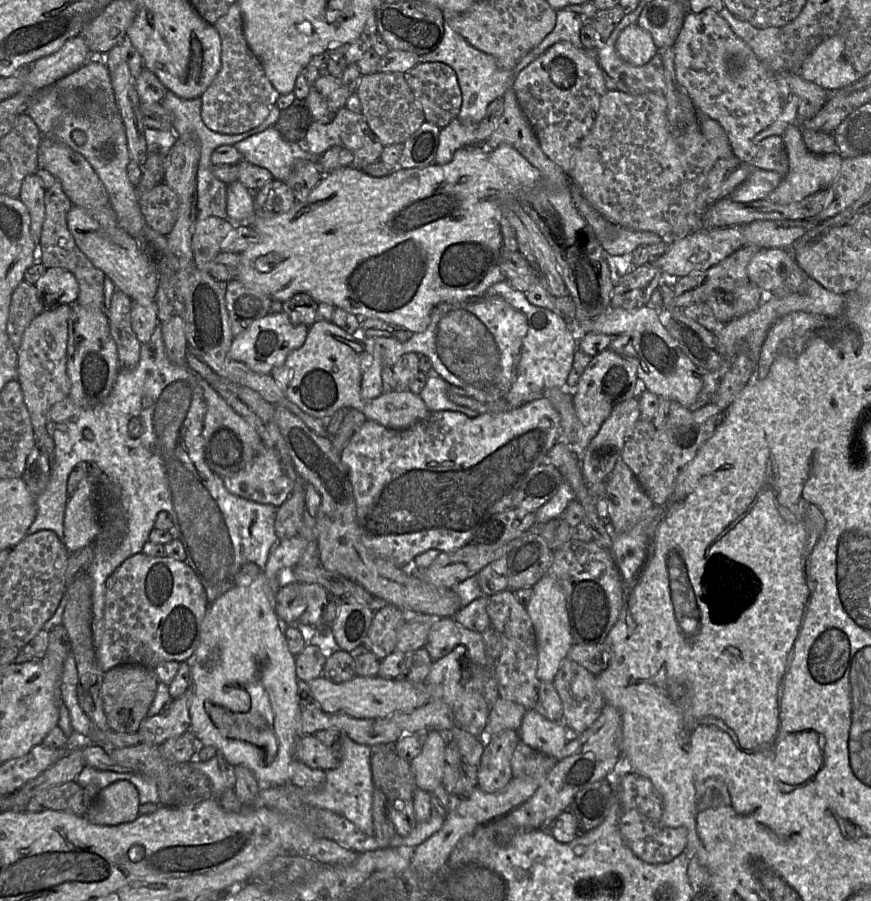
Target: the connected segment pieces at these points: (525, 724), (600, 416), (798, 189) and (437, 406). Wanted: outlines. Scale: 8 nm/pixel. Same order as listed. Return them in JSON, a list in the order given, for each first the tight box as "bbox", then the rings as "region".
[{"bbox":[518,710,571,758],"region":[[[528,710],[518,729],[522,742],[549,757],[558,758],[571,734],[562,721],[548,720],[535,710]]]},{"bbox":[572,348,640,454],"region":[[[609,348],[592,357],[578,384],[573,388],[578,431],[572,448],[577,454],[587,448],[616,405],[640,394],[638,379],[637,366]]]},{"bbox":[768,124,843,204],"region":[[[795,124],[789,126],[782,135],[783,142],[789,157],[789,169],[775,190],[773,190],[768,199],[775,203],[788,204],[799,202],[802,199],[827,189],[838,176],[843,158],[838,154],[815,154],[810,152],[802,139],[801,125]]]},{"bbox":[420,370,478,418],"region":[[[430,370],[420,397],[430,411],[454,411],[471,418],[477,417],[478,412],[449,400],[447,391],[450,385],[446,380]]]}]

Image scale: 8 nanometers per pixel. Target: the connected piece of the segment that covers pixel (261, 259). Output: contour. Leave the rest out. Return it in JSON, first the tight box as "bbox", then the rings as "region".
{"bbox":[226,144,541,333],"region":[[[471,144],[455,151],[447,164],[433,163],[424,168],[396,169],[384,177],[375,177],[352,166],[341,167],[325,174],[304,202],[296,202],[288,211],[271,218],[257,217],[254,210],[254,191],[236,181],[227,185],[226,210],[228,219],[235,226],[253,227],[259,234],[256,243],[251,244],[241,255],[236,278],[246,286],[260,290],[274,301],[285,302],[297,293],[307,293],[317,303],[328,303],[341,308],[360,319],[377,318],[394,323],[412,333],[424,331],[430,320],[433,309],[443,302],[457,303],[470,298],[480,297],[495,283],[505,280],[500,268],[500,257],[503,251],[502,220],[503,206],[510,200],[518,200],[521,193],[535,187],[541,178],[539,170],[515,148],[502,144],[495,150],[487,151],[481,144]]]}

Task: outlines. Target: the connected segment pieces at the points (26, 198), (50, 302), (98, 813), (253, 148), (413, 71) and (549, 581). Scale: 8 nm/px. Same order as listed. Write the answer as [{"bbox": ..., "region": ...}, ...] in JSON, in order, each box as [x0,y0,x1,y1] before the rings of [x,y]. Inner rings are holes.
[{"bbox":[19,173,45,246],"region":[[[34,173],[23,180],[19,199],[26,206],[31,218],[31,234],[36,246],[39,245],[45,219],[45,189],[39,176]]]},{"bbox":[34,268,79,309],"region":[[[47,268],[34,284],[48,309],[77,303],[79,284],[72,272],[63,268]]]},{"bbox":[86,781,139,826],"region":[[[117,781],[100,791],[91,803],[86,819],[96,825],[115,826],[138,816],[139,794],[128,781]]]},{"bbox":[233,126,318,181],"region":[[[270,126],[264,131],[254,134],[233,145],[248,162],[263,167],[270,171],[274,179],[287,181],[290,176],[293,165],[298,160],[315,160],[318,164],[318,158],[314,158],[304,147],[302,143],[291,143],[282,138],[276,127]]]},{"bbox":[404,62,462,128],"region":[[[443,62],[417,63],[404,72],[404,77],[421,107],[425,121],[443,128],[458,117],[462,104],[462,94],[455,71]]]},{"bbox":[526,575,574,682],"region":[[[549,575],[542,577],[533,587],[526,610],[532,621],[538,654],[537,677],[540,682],[552,682],[561,662],[574,644],[570,630],[565,595],[558,583]]]}]

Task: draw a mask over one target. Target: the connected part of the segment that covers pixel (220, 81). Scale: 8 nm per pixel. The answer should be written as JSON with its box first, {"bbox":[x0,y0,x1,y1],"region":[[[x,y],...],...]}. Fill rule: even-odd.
{"bbox":[200,1,280,134],"region":[[[238,1],[233,3],[214,27],[221,39],[221,68],[200,97],[201,116],[208,128],[222,134],[238,134],[261,124],[274,107],[280,94],[266,76],[260,60],[249,48],[243,29]]]}

